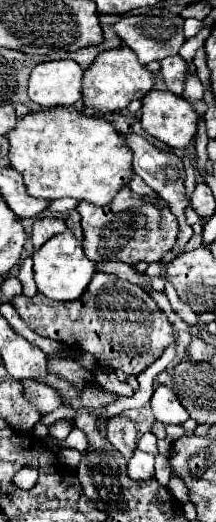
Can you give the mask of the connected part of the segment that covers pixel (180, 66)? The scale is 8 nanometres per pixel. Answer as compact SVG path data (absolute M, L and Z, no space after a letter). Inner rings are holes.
M174 55L174 57L166 57L164 61L160 61L160 65L162 65L166 89L182 97L184 95L184 79L188 75L186 61L180 55Z

